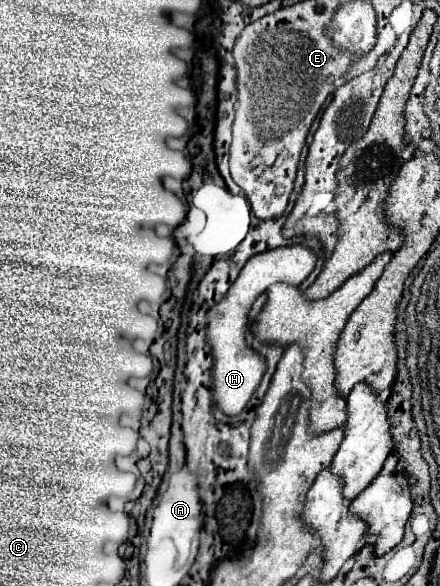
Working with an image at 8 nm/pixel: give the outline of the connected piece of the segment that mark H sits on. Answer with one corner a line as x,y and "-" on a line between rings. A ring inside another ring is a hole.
291,244
291,246
279,246
261,254
255,254
249,258
249,262
243,266
241,274
233,282
233,286
227,292
227,298
223,298
217,306
209,310
209,326
207,326
207,342
213,348
213,394
217,406
229,414
239,414
249,398
253,396
257,384
261,382
267,362
265,358
253,350
245,342
245,334
249,330
249,310
253,302
275,282
303,282
315,268
317,254
307,248
305,244

